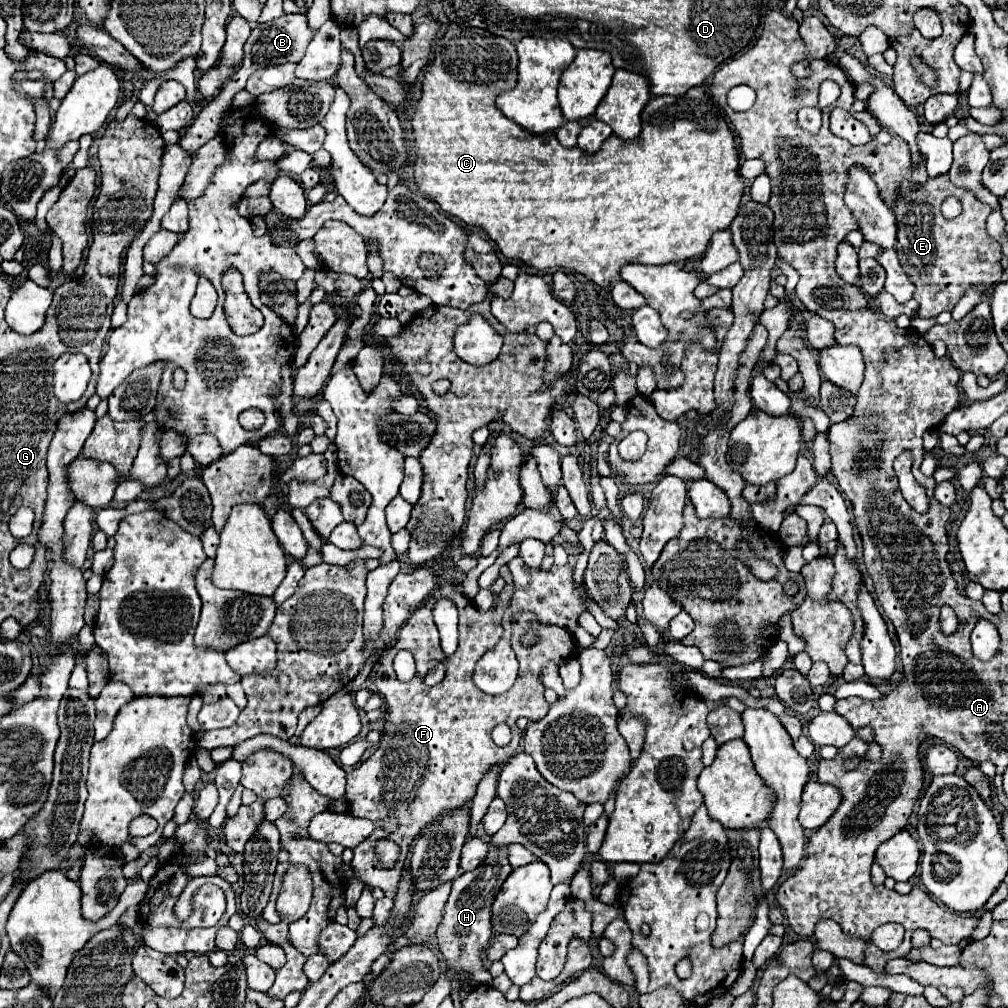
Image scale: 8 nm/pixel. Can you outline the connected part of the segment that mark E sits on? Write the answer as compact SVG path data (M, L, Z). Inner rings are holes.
M948 175L928 179L928 183L920 189L912 189L904 183L902 195L892 211L898 219L896 253L906 275L916 285L914 299L920 305L920 317L936 317L942 311L952 311L970 287L990 289L1000 283L1004 273L1004 267L1000 265L1002 249L1000 243L986 233L986 219L992 209L978 201L972 191L954 187ZM950 195L956 195L964 207L962 215L952 221L944 219L940 213L942 201Z

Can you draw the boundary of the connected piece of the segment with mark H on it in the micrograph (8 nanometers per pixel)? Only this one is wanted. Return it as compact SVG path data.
M492 847L488 849L488 855L484 863L480 863L478 869L460 875L458 879L452 881L452 893L448 897L444 917L438 925L436 939L438 939L438 949L448 961L448 969L460 979L468 979L468 983L480 985L480 983L492 983L492 977L488 969L484 967L484 951L492 939L492 925L490 925L490 915L492 915L492 901L498 895L502 883L510 875L512 867L508 863L508 847Z

